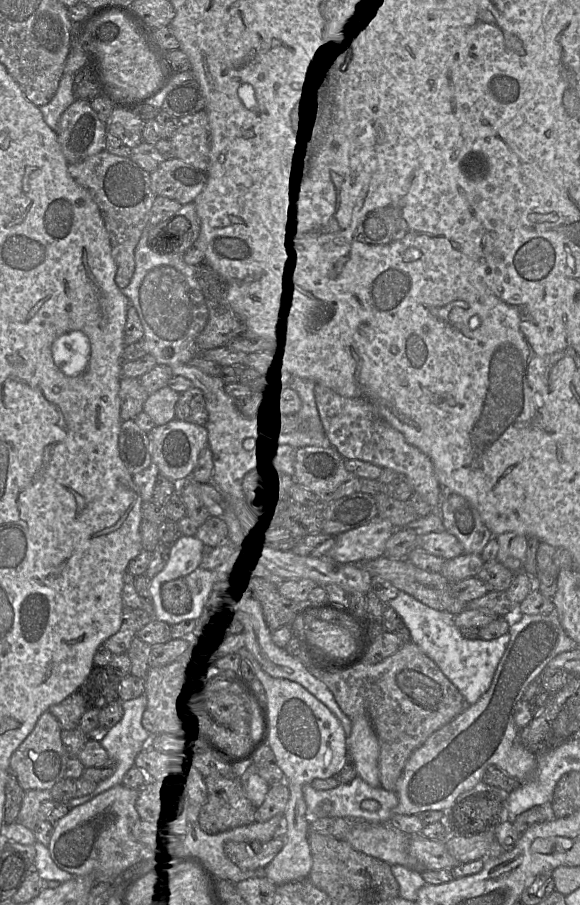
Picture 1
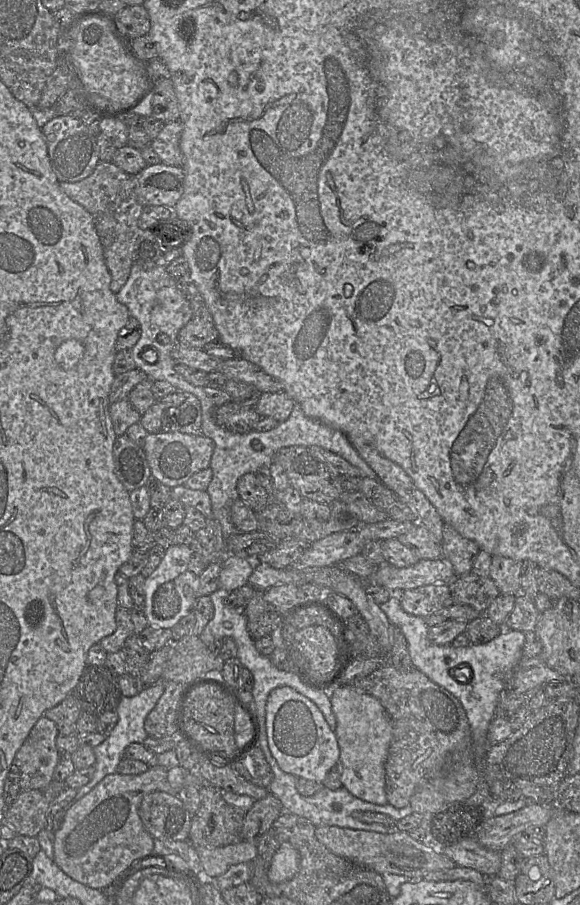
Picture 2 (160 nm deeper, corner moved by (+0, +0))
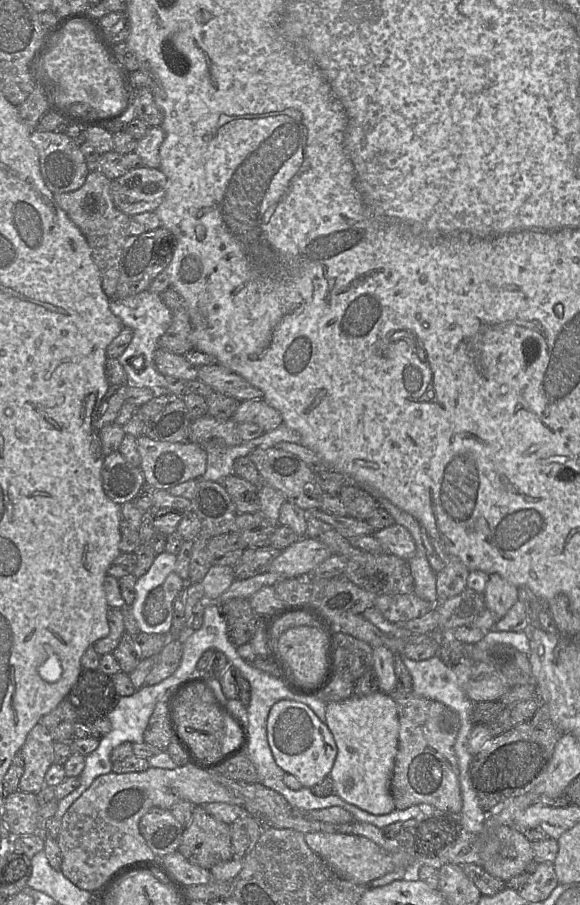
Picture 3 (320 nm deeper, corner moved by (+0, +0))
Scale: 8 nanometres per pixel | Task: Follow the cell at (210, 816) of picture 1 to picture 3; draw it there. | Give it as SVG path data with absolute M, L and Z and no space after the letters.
M195 806L177 851L190 863L210 870L234 858L231 826L211 816L203 806Z

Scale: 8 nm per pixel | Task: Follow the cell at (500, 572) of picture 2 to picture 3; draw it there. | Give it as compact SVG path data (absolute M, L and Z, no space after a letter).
M489 574L489 580L484 593L485 607L500 620L518 601L517 586L509 583L500 574Z

